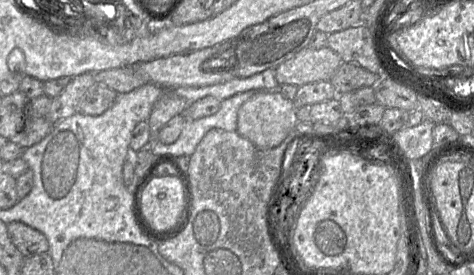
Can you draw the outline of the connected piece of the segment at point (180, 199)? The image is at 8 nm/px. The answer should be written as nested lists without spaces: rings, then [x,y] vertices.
[[[153,179],[142,194],[142,213],[157,232],[167,232],[181,221],[185,207],[185,190],[180,179]]]

